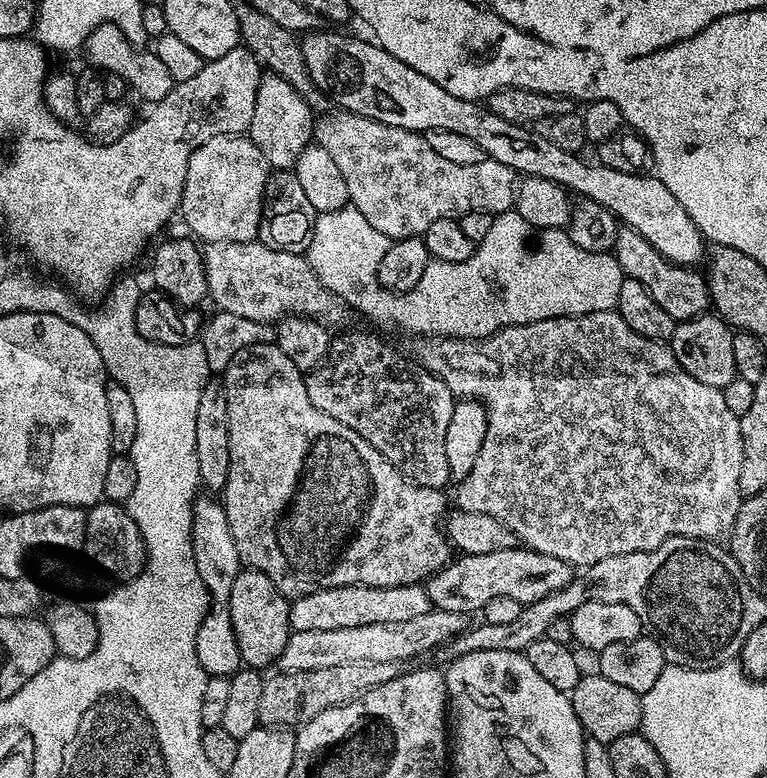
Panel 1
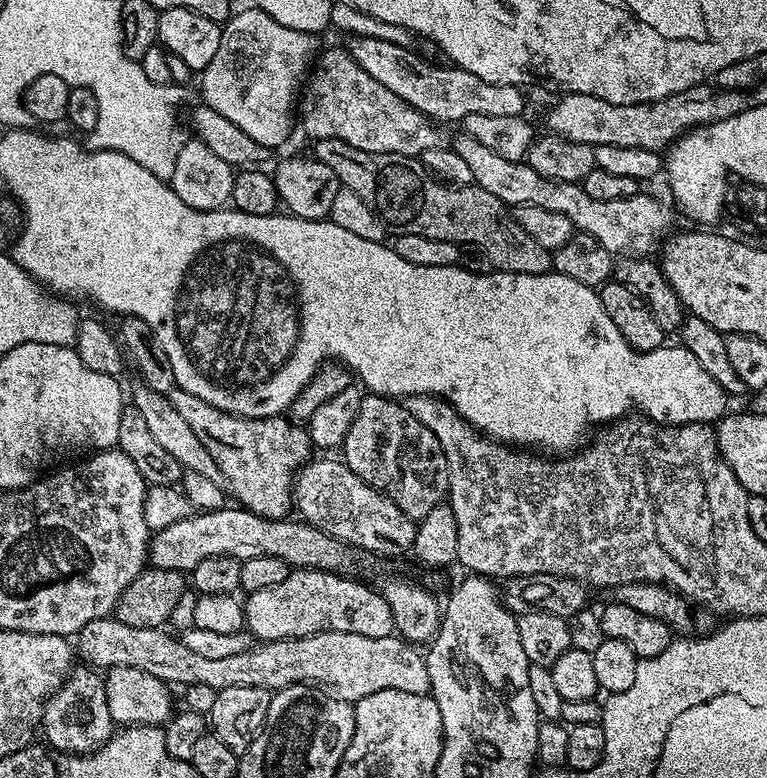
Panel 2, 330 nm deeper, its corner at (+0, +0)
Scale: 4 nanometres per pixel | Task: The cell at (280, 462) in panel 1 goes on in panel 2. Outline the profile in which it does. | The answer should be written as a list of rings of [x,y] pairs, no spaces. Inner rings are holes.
[[[173,387],[167,397],[214,458],[227,491],[236,495],[235,503],[239,507],[258,514],[263,520],[283,520],[293,511],[292,481],[314,452],[307,431],[299,423],[284,414],[253,420],[235,416],[178,387]]]

